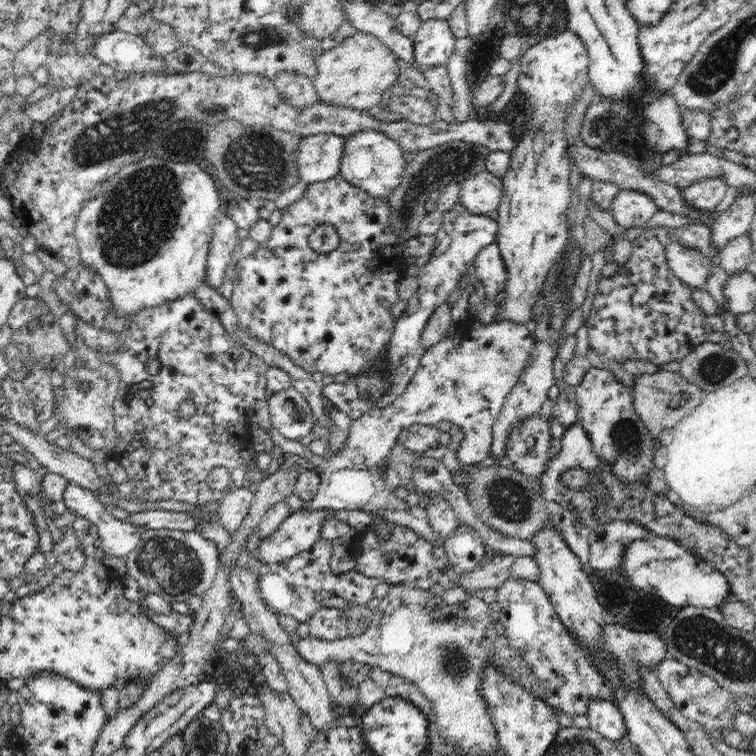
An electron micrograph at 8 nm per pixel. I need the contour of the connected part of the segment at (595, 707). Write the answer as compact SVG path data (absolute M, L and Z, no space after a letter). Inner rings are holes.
M592 698L588 702L587 713L589 727L599 732L604 738L624 744L626 725L620 709L610 700L603 698Z

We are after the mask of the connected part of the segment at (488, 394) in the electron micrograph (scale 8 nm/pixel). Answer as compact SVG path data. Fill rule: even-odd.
M541 302L532 308L532 316L526 322L510 322L509 320L498 320L494 318L489 323L480 321L468 324L468 332L464 338L464 326L458 327L458 334L450 335L426 348L422 355L418 370L404 389L404 392L394 399L394 402L384 408L374 408L370 412L364 413L360 418L353 419L348 430L346 444L341 451L327 456L326 464L319 472L321 482L318 493L313 500L305 501L305 506L299 512L318 512L327 510L339 512L342 515L353 517L359 520L366 520L370 516L382 517L394 526L402 526L416 532L421 538L433 544L440 544L438 535L434 533L429 522L426 510L421 499L410 497L406 494L393 493L384 480L382 474L376 467L384 463L390 444L394 444L398 432L410 424L437 424L440 421L448 420L452 424L462 428L464 433L463 441L457 448L457 457L463 465L479 467L483 464L484 458L490 452L490 442L492 442L492 426L502 410L507 394L518 382L519 376L524 372L531 359L531 350L537 343L536 327L539 316L544 312L545 305Z

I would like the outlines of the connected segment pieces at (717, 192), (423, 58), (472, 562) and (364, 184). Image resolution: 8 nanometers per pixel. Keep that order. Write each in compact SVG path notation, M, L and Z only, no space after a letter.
M704 179L680 189L680 195L688 207L710 211L726 196L726 183L722 179Z
M440 19L439 22L424 22L412 37L414 59L406 68L407 78L419 78L419 74L428 68L447 65L453 56L456 39L452 35L449 24Z
M459 523L442 546L449 558L450 567L455 570L475 570L485 560L486 548L482 537L465 524Z
M362 130L344 138L339 174L351 185L365 190L370 196L387 198L402 180L407 165L406 152L380 130Z

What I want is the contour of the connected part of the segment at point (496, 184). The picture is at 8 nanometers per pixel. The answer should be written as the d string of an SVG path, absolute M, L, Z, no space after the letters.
M486 170L460 183L459 202L475 215L497 210L502 198L502 179Z

